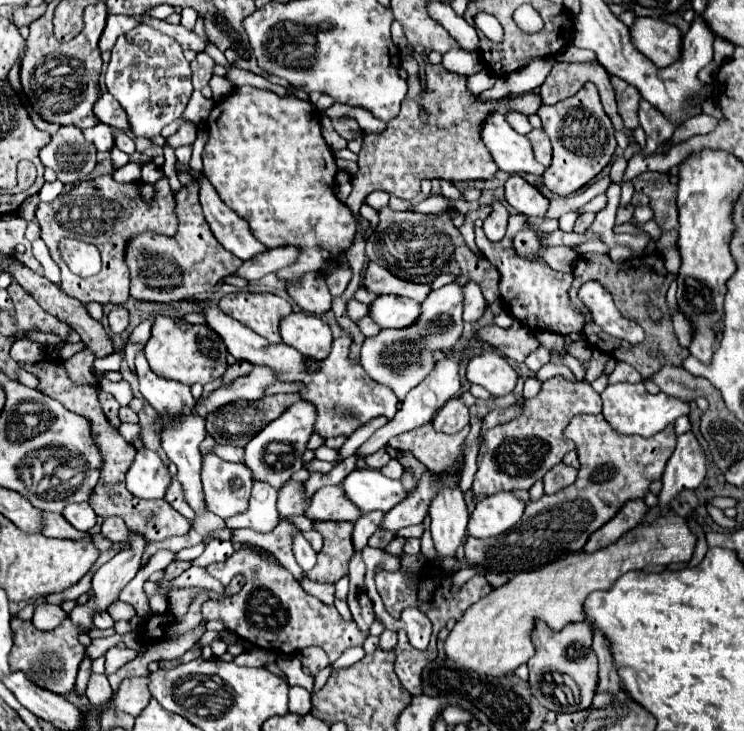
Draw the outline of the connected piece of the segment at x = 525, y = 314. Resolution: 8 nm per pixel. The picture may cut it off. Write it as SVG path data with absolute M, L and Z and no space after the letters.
M511 216L509 218L509 228L507 228L507 236L501 242L489 242L487 236L483 234L483 228L475 228L475 244L477 248L489 258L491 264L497 266L497 270L501 272L501 282L499 282L499 290L501 290L501 300L503 306L523 324L527 324L531 330L541 332L541 330L549 330L555 334L563 334L567 336L569 332L577 332L583 330L585 326L585 316L579 314L575 310L575 306L569 302L569 288L573 282L571 274L561 274L551 270L547 264L539 262L539 260L525 260L521 258L513 246L511 240L519 230L525 230L527 216Z

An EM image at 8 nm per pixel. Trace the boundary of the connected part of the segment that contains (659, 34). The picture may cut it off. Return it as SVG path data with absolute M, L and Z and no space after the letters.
M637 18L629 28L633 46L661 68L673 64L681 52L681 32L677 26L655 18Z

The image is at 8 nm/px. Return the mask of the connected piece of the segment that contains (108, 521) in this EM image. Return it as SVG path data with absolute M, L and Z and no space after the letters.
M105 518L103 524L101 524L101 534L105 538L109 538L111 542L125 542L125 536L127 536L127 526L121 518Z

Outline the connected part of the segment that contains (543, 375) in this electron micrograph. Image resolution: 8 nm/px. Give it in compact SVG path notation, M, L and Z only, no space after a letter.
M548 363L545 366L543 366L537 373L536 377L542 381L545 382L549 380L550 378L553 378L555 376L563 376L564 378L567 378L568 380L573 380L573 382L578 382L572 371L563 365L555 365L552 363Z

